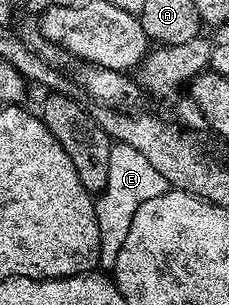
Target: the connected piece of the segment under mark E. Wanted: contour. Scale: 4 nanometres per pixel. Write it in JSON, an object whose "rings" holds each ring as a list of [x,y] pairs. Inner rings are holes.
{"rings":[[[114,143],[110,155],[108,167],[107,186],[98,195],[96,218],[99,222],[100,238],[100,262],[99,266],[104,271],[112,271],[115,259],[119,256],[119,249],[127,238],[127,231],[131,226],[131,218],[135,210],[150,201],[151,198],[159,197],[170,189],[163,174],[152,166],[151,162],[144,157],[139,150],[132,149],[126,143]]]}

